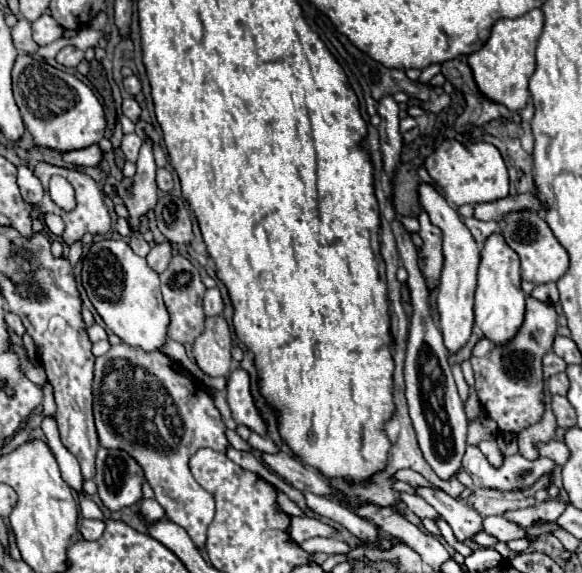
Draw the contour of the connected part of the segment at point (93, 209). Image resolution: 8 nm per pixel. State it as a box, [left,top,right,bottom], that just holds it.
[33,162,111,246]

